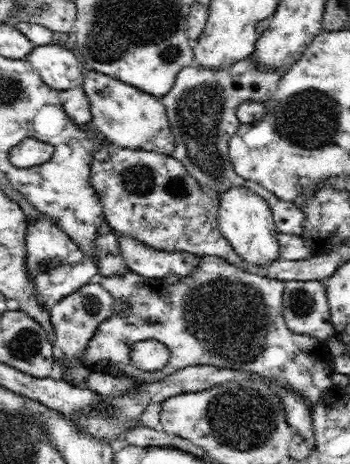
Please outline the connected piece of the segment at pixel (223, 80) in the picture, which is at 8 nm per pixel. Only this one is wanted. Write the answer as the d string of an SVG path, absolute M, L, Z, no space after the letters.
M252 54L225 68L208 68L192 63L182 68L176 76L171 90L160 97L166 108L166 115L175 136L175 150L170 155L181 161L187 172L203 186L218 195L233 187L247 187L262 196L271 208L271 213L279 233L301 237L306 228L306 219L295 202L279 200L271 191L252 180L245 180L236 173L229 153L229 139L240 125L237 114L239 104L245 100L264 102L269 100L282 77L276 70L264 68L258 64Z

